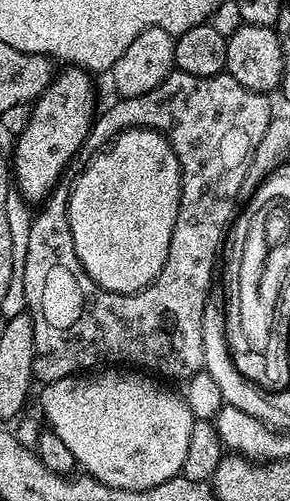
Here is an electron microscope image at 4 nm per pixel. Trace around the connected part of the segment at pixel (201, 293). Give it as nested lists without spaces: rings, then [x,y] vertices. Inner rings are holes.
[[[173,70],[154,90],[140,97],[117,99],[117,104],[110,105],[104,113],[101,111],[93,119],[84,144],[76,153],[75,162],[65,168],[52,195],[46,197],[35,209],[30,226],[24,276],[25,302],[26,311],[34,322],[36,353],[32,374],[41,385],[53,384],[55,380],[84,374],[101,366],[131,366],[157,377],[169,376],[172,380],[186,382],[205,367],[204,311],[208,308],[212,284],[214,288],[214,273],[218,268],[222,245],[238,212],[236,203],[245,191],[242,178],[246,178],[254,150],[258,150],[258,142],[262,142],[262,134],[266,134],[266,126],[270,126],[274,115],[274,109],[268,100],[271,99],[265,93],[252,92],[242,86],[242,82],[227,74],[198,78],[194,74]],[[131,128],[152,128],[170,142],[180,163],[180,209],[178,222],[174,222],[174,238],[170,240],[166,266],[162,266],[154,283],[148,284],[140,292],[133,292],[131,296],[123,296],[99,288],[94,278],[86,274],[82,262],[78,262],[74,238],[70,238],[68,193],[73,180],[80,176],[81,166],[88,164],[97,152],[111,144],[121,132]]]

